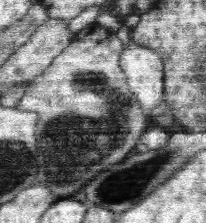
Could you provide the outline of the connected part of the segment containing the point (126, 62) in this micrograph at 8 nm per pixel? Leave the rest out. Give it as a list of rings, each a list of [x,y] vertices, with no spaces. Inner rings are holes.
[[[131,41],[124,47],[120,65],[129,88],[148,115],[164,96],[162,58],[155,50],[143,48]]]

